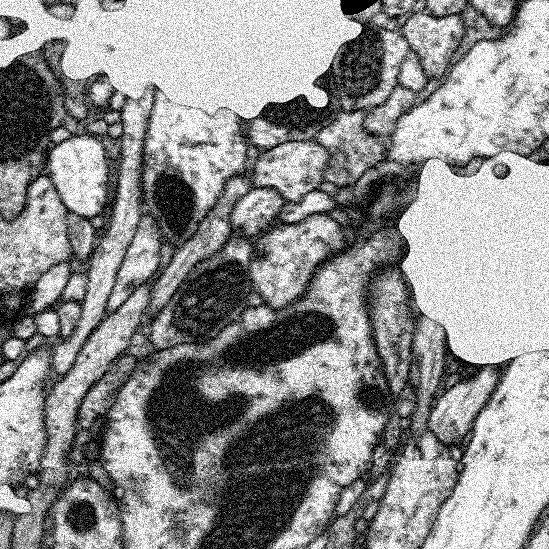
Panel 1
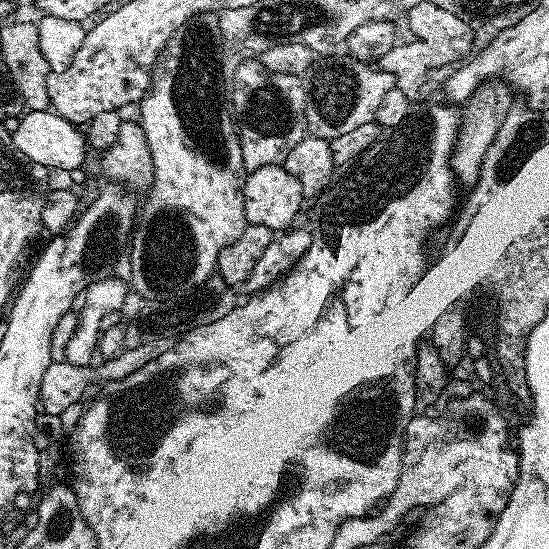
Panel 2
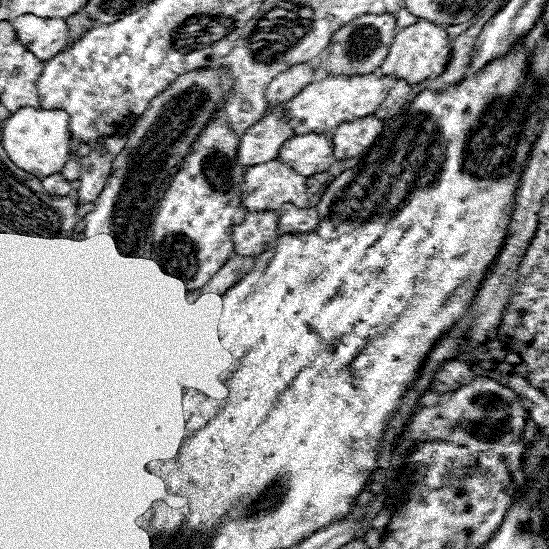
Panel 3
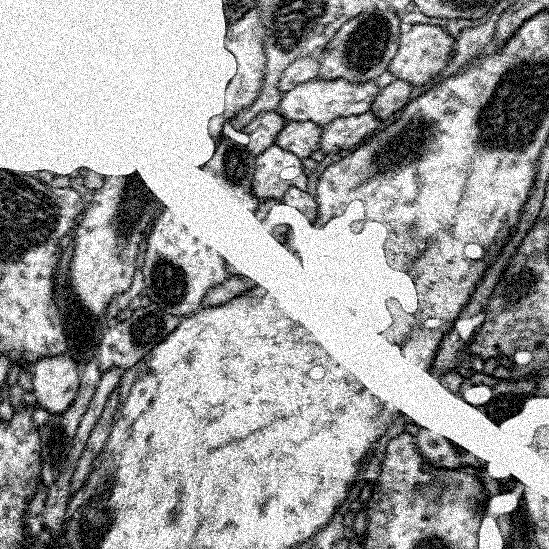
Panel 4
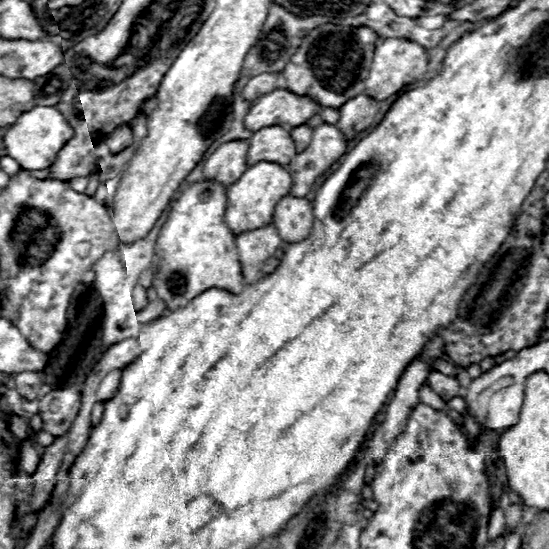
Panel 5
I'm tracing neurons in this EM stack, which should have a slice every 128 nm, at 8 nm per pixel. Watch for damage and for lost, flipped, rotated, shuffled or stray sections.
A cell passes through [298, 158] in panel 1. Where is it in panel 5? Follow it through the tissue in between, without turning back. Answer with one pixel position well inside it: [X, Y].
[251, 200]

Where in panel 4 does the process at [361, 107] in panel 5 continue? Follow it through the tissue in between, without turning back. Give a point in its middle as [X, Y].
[391, 100]

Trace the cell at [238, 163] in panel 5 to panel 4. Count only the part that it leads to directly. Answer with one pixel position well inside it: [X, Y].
[264, 131]

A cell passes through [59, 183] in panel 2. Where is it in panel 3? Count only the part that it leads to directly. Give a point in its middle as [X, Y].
[56, 185]

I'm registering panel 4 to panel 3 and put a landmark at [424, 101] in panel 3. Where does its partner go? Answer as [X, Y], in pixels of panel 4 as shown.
[433, 94]

